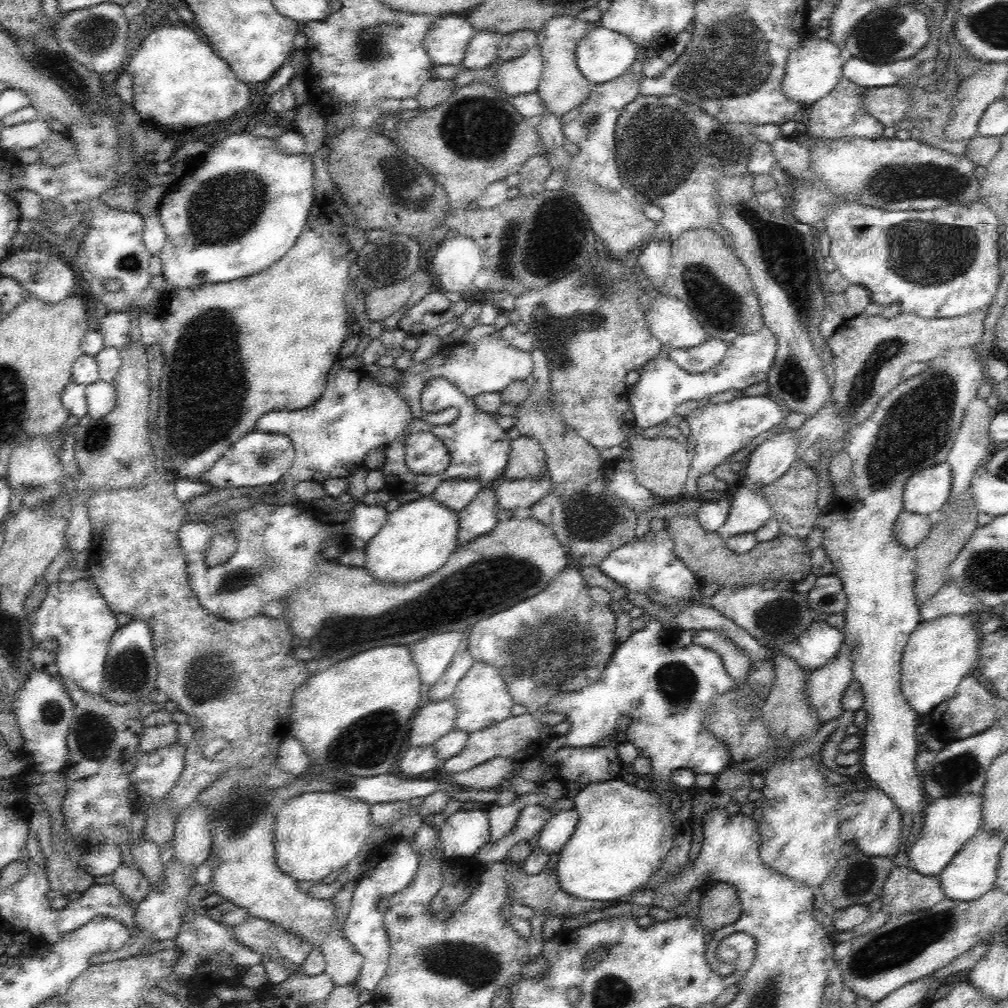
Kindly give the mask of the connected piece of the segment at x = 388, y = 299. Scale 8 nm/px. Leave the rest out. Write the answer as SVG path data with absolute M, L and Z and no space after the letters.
M405 278L387 287L366 292L366 312L370 320L384 320L402 310L401 307L407 304L411 296L412 288L412 280Z

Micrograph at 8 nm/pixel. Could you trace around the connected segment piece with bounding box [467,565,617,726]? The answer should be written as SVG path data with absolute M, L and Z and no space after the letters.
M570 565L557 574L542 592L520 601L516 606L512 605L512 608L505 608L498 614L478 620L468 630L467 648L475 662L498 668L515 704L522 704L526 712L545 725L554 726L566 719L562 713L552 713L549 702L555 696L578 692L592 684L606 668L617 648L614 635L616 614L609 605L594 602L589 590L580 570Z

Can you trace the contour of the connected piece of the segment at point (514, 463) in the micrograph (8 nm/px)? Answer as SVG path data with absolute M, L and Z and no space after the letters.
M526 436L512 440L508 464L503 473L503 479L508 480L548 477L549 470L542 446L536 440Z

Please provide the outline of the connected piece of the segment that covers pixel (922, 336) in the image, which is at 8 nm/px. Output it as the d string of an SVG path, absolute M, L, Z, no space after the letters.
M988 306L950 318L924 318L901 312L889 319L882 315L872 316L864 311L845 319L827 339L834 357L836 381L831 388L831 401L836 404L835 409L845 412L852 427L856 427L864 423L880 400L902 382L903 371L912 362L929 363L954 348L980 347L987 309Z

